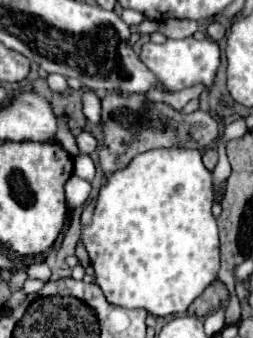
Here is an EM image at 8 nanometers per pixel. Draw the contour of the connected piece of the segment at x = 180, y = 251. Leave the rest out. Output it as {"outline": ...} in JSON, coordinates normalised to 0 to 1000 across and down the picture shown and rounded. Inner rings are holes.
{"outline":[[[640,435],[640,441],[593,441],[569,453],[545,453],[490,500],[466,500],[419,524],[419,536],[395,559],[395,577],[379,589],[372,642],[364,642],[356,666],[340,666],[324,678],[324,719],[356,754],[356,778],[379,802],[379,837],[411,861],[411,879],[427,885],[427,896],[474,902],[474,908],[514,908],[514,914],[561,908],[617,938],[704,932],[704,926],[743,920],[751,896],[798,873],[798,861],[854,825],[862,796],[870,796],[870,713],[862,713],[862,666],[838,636],[838,601],[846,601],[838,565],[846,565],[838,524],[830,524],[830,506],[814,500],[814,488],[798,482],[798,453],[783,441],[735,441],[735,435],[664,435],[664,441]]]}

